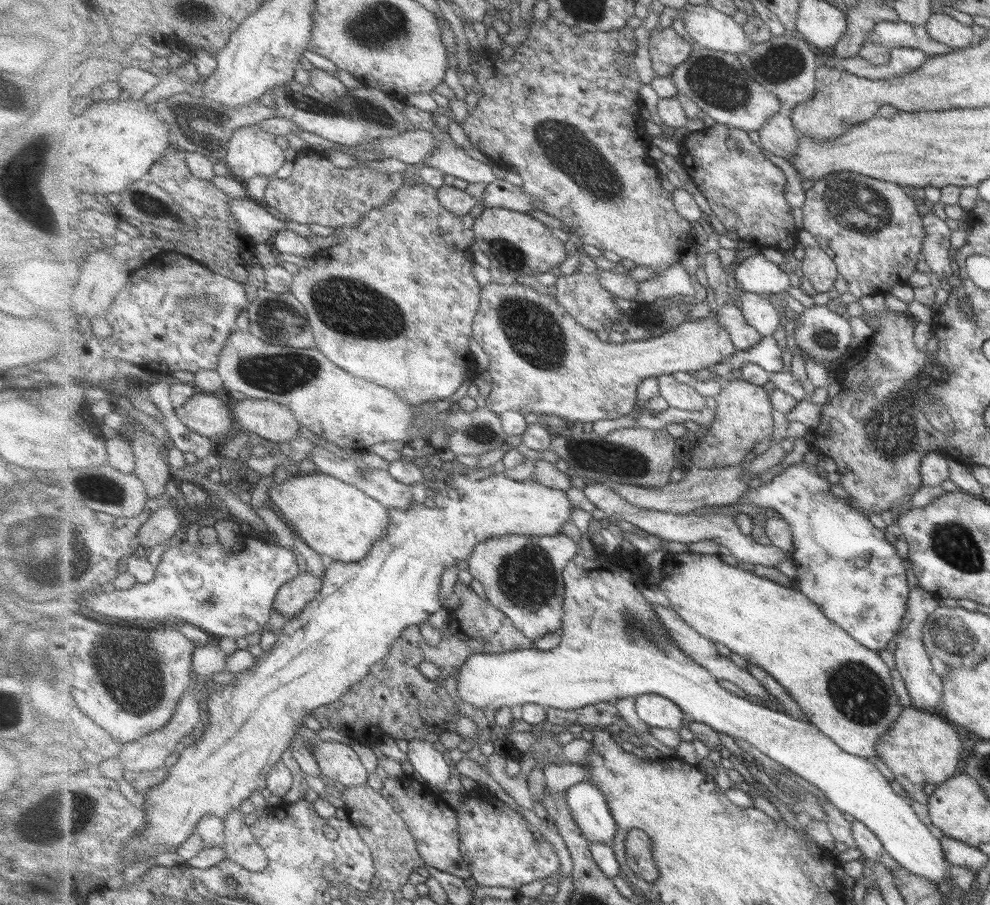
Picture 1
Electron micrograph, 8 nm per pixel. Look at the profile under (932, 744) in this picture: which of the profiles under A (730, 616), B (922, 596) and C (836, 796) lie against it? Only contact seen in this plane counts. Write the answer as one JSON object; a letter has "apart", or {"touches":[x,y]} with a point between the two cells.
{"A":{"touches":[885,732]},"B":{"touches":[923,710]},"C":{"touches":[886,768]}}

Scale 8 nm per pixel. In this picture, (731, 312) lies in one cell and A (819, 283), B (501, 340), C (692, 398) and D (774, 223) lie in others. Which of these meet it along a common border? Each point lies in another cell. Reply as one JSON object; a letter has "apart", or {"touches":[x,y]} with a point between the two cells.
{"A":"apart","B":{"touches":[726,331]},"C":"apart","D":"apart"}

